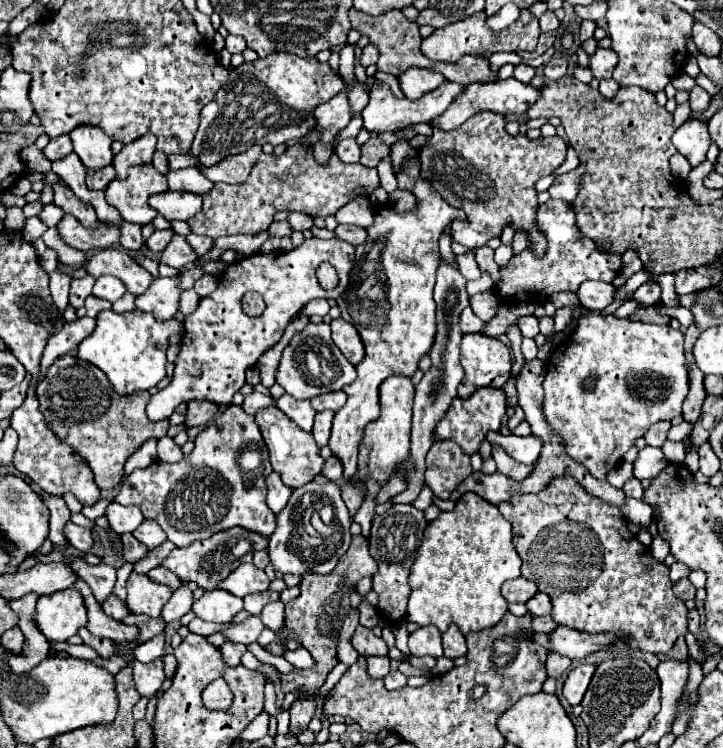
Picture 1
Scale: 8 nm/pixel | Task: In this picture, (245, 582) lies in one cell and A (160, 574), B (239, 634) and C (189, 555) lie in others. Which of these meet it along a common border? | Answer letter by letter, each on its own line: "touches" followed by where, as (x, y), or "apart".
A: apart
B: apart
C: touches (232, 572)

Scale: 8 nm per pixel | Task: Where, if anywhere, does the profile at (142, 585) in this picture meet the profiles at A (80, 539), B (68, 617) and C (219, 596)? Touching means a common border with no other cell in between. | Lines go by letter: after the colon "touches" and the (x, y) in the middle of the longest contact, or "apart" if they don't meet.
A: apart
B: apart
C: apart

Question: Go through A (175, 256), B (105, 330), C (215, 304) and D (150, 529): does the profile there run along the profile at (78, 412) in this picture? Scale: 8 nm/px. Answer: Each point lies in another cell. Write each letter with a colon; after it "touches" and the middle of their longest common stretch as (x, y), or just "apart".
A: apart
B: touches (108, 378)
C: touches (147, 415)
D: apart

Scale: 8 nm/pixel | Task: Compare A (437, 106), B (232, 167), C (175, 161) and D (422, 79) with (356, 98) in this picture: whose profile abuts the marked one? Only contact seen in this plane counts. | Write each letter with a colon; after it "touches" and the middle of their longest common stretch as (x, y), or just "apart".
A: touches (367, 102)
B: touches (231, 155)
C: touches (193, 158)
D: apart

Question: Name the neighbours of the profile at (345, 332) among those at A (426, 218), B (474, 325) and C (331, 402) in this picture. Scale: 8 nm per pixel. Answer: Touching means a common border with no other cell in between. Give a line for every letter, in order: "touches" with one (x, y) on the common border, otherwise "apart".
A: touches (359, 336)
B: apart
C: apart

